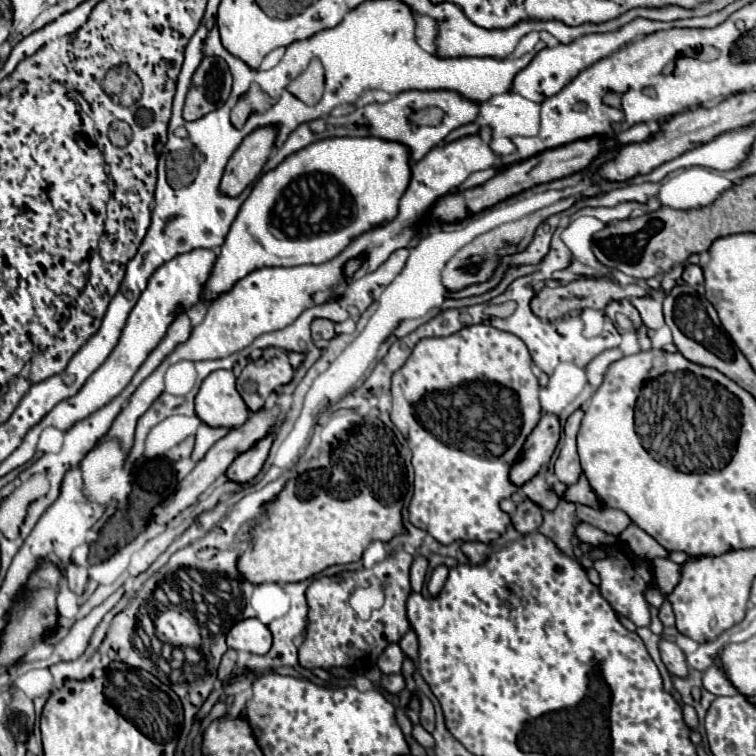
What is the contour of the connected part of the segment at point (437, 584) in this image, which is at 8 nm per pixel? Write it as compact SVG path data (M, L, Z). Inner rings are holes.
M441 565L441 567L437 567L435 571L433 571L433 575L431 575L431 581L429 581L429 591L433 591L431 595L437 595L437 589L441 589L441 585L443 585L443 581L445 581L445 565Z

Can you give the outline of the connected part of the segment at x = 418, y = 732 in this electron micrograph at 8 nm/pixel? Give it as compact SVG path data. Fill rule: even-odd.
M419 724L413 726L412 736L426 750L433 749L435 746L432 734L424 730Z

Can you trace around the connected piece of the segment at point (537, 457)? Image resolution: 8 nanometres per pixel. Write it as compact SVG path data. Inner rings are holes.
M543 415L539 425L527 437L521 457L511 467L509 479L513 485L517 485L517 487L525 485L529 479L533 479L541 471L543 463L549 463L549 459L559 443L559 435L561 435L559 419L551 417L551 415Z

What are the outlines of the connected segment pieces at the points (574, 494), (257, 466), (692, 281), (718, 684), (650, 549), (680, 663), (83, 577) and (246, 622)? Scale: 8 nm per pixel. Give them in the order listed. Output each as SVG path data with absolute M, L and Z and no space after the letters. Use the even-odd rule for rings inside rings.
M581 477L575 485L569 485L567 491L565 491L565 495L563 495L563 499L569 501L569 503L579 503L579 505L587 505L587 507L599 509L597 497L591 491L591 487L589 487L589 483L587 483L585 477Z
M267 437L267 439L261 439L255 447L251 447L251 451L245 451L243 455L239 455L227 469L227 479L235 483L253 481L267 459L269 447L271 447L271 439Z
M687 265L687 269L683 271L683 281L687 283L687 285L701 285L703 281L705 281L705 277L703 277L703 269L699 267L699 265Z
M711 665L705 673L703 673L703 687L717 695L717 697L731 697L737 695L735 687L731 687L731 683L727 681L727 677L723 675L723 671L717 665Z
M631 525L631 527L627 527L625 531L623 531L623 535L621 535L621 541L623 543L627 543L629 545L629 549L635 553L635 555L639 555L639 557L643 557L643 559L647 559L647 561L651 561L651 559L655 559L655 557L669 557L669 551L665 549L665 547L661 547L653 537L649 537L643 529L639 529L637 525Z
M661 639L659 641L659 653L661 653L661 661L663 661L663 665L667 667L669 673L673 673L677 677L687 677L689 669L687 669L685 655L673 641Z
M69 563L67 569L65 569L65 579L67 579L69 589L71 589L75 595L83 595L85 587L87 587L87 581L89 581L89 577L87 577L87 569Z
M243 619L231 627L227 633L227 645L235 651L247 651L255 655L269 653L273 643L273 635L267 625L259 619Z

